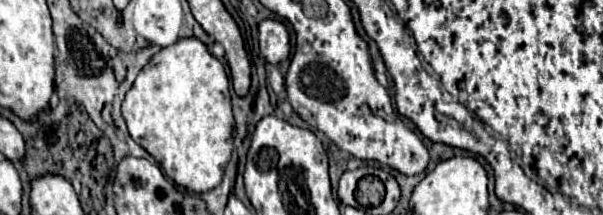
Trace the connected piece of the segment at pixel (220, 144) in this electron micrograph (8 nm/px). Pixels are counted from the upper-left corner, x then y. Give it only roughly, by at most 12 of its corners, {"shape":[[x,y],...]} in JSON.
{"shape":[[202,41],[160,49],[126,93],[130,137],[178,187],[220,185],[234,117]]}

